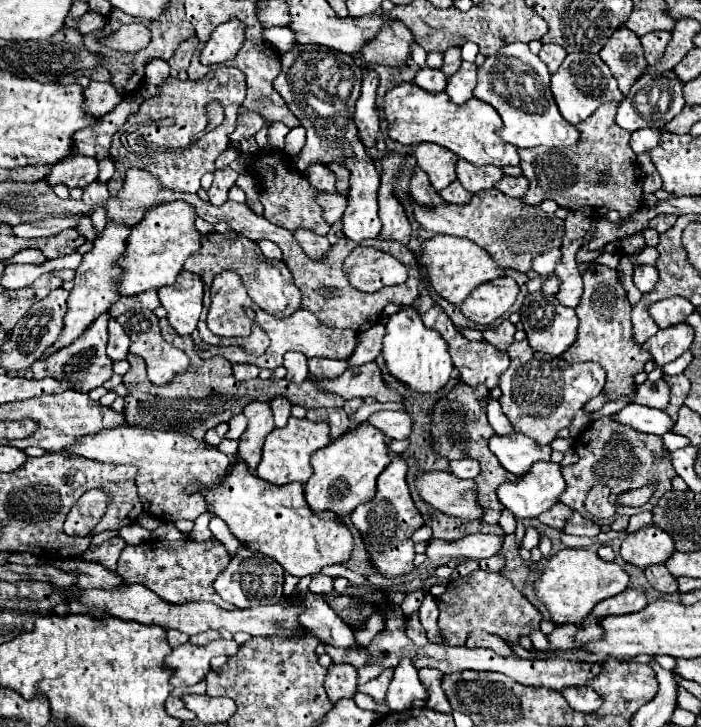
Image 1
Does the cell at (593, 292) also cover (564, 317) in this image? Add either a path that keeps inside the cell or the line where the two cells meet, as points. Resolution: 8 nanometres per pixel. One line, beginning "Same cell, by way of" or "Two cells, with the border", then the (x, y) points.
Two cells, with the border (561, 357), (571, 348), (572, 343), (576, 340), (579, 321), (575, 309)

